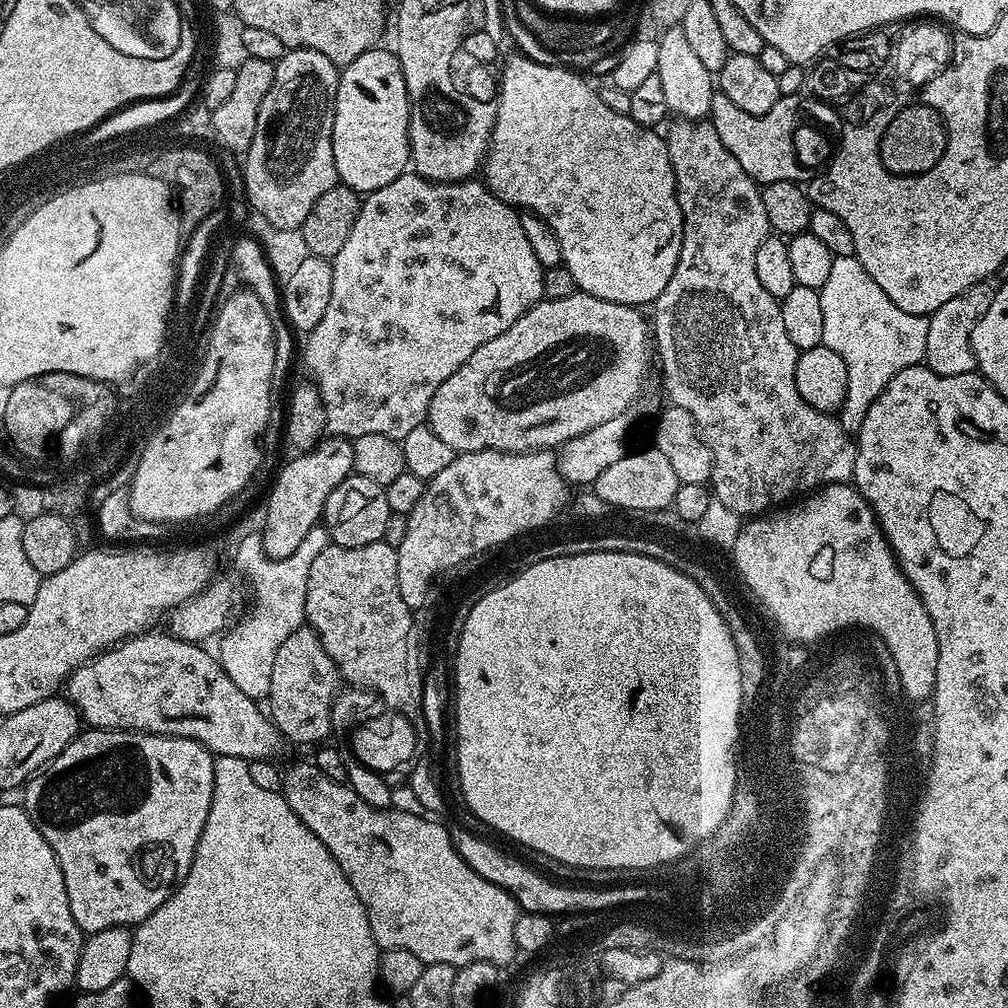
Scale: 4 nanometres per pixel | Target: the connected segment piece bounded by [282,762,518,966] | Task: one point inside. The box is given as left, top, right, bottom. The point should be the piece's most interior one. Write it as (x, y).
(419, 894)

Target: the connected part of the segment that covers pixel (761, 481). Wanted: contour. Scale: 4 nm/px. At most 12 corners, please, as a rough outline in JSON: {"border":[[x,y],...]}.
{"border":[[708,122],[666,143],[684,219],[650,312],[669,401],[742,518],[854,474],[796,385],[754,254],[762,188]]}

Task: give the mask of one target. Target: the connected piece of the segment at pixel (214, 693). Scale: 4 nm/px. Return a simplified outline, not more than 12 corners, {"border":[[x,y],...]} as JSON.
{"border":[[160,630],[66,681],[89,729],[278,759],[284,735],[219,659]]}

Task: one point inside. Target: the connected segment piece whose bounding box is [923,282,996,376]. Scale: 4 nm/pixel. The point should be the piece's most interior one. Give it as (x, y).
(949, 351)

